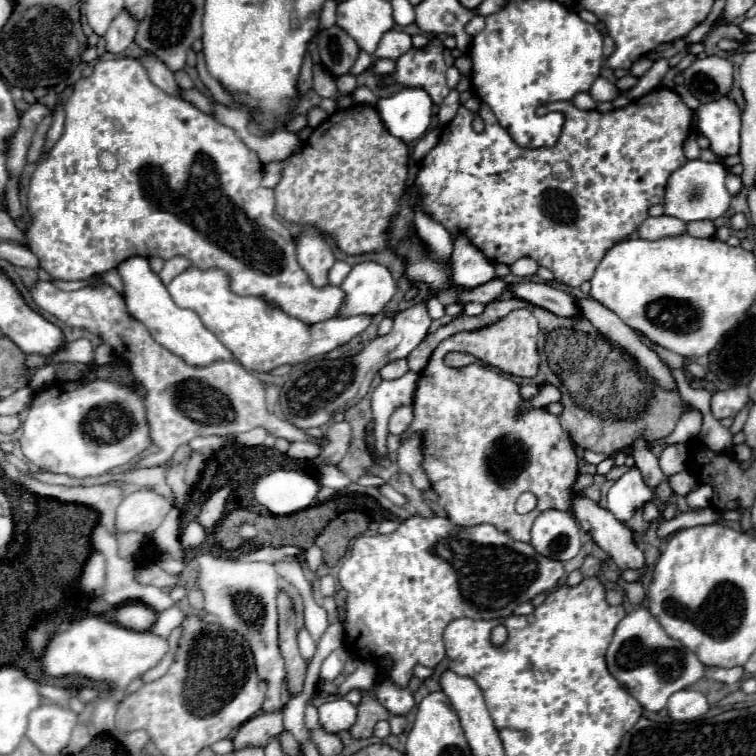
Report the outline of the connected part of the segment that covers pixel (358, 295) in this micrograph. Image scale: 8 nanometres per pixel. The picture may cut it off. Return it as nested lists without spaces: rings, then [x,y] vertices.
[[[359,262],[351,268],[349,276],[343,280],[341,290],[345,292],[345,300],[337,312],[337,318],[349,318],[349,316],[359,316],[359,314],[367,314],[367,316],[375,316],[379,312],[383,312],[383,308],[387,306],[387,302],[393,298],[395,294],[395,280],[391,276],[391,272],[379,264],[379,262]]]

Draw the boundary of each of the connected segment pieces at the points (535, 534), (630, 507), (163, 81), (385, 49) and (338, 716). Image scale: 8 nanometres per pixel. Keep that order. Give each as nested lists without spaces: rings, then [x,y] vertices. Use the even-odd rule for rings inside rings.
[[[545,510],[531,528],[531,546],[553,560],[571,560],[581,550],[579,526],[569,512]]]
[[[631,468],[609,488],[607,510],[619,522],[627,522],[651,498],[653,498],[653,490],[643,484],[641,472],[637,468]]]
[[[145,54],[141,60],[143,60],[143,66],[147,68],[149,78],[151,78],[151,82],[153,82],[155,86],[159,86],[163,92],[167,92],[167,94],[171,94],[171,96],[181,98],[181,96],[179,96],[179,94],[181,94],[181,88],[177,86],[173,72],[171,72],[165,64],[159,64],[159,60],[155,60],[155,56],[147,56],[147,54]]]
[[[389,30],[377,50],[375,50],[375,58],[389,58],[389,60],[397,60],[399,56],[403,56],[407,50],[411,48],[411,36],[405,34],[403,30]]]
[[[335,700],[319,706],[319,724],[325,732],[349,730],[355,724],[357,708],[347,700]]]

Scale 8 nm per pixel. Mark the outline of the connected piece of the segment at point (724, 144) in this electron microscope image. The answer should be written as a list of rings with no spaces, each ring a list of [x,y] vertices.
[[[723,96],[723,100],[701,104],[695,110],[695,116],[697,116],[697,132],[709,138],[711,150],[715,154],[729,156],[739,152],[741,110],[733,100]]]

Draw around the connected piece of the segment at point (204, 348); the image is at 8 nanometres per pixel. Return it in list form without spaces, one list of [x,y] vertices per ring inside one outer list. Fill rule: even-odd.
[[[143,256],[127,258],[117,268],[117,272],[125,282],[125,302],[127,302],[129,314],[135,320],[139,320],[163,348],[167,348],[171,354],[179,356],[183,362],[191,366],[209,366],[217,360],[233,360],[233,354],[203,326],[201,318],[193,310],[179,308],[171,300],[159,276],[149,268],[147,258]]]

